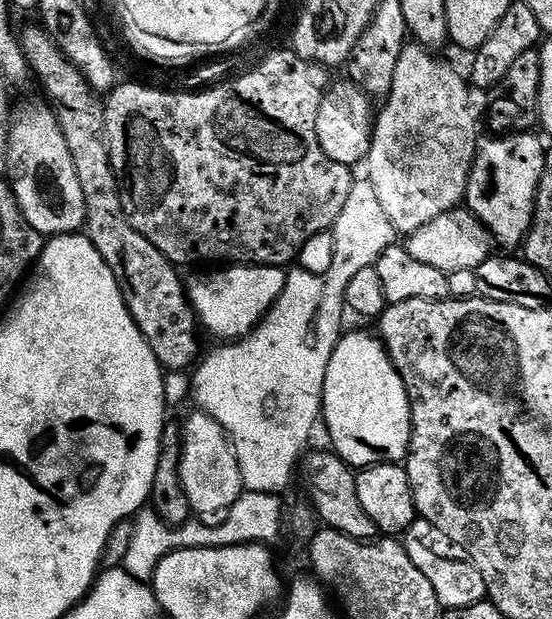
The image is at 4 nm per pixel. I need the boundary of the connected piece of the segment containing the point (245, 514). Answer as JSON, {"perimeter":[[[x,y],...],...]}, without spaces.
{"perimeter":[[[241,491],[230,508],[230,513],[218,525],[210,527],[195,518],[177,526],[168,525],[151,508],[144,508],[133,519],[132,532],[120,560],[122,567],[134,578],[149,581],[154,566],[168,552],[175,548],[217,548],[220,545],[263,543],[270,544],[284,524],[284,509],[281,497],[275,493],[264,491]]]}

